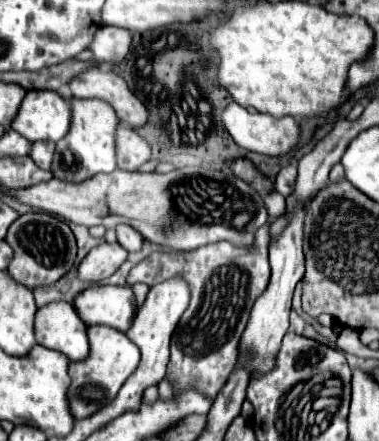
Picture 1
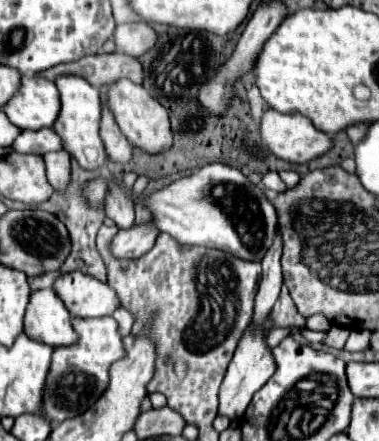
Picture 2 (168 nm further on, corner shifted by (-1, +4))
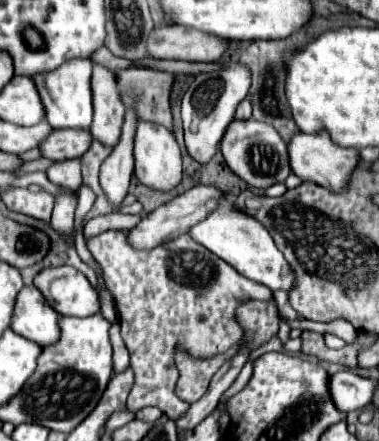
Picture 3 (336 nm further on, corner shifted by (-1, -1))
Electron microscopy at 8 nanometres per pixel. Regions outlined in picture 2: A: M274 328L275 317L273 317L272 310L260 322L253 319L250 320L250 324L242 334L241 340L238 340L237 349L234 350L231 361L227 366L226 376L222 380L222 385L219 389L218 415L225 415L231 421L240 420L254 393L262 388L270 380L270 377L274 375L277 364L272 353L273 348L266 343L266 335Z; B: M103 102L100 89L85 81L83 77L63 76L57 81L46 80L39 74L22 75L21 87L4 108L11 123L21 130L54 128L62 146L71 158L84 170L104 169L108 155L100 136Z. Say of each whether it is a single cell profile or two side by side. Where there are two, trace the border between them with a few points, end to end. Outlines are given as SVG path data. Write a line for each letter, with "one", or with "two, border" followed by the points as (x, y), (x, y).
A: one
B: two, border (55, 82), (59, 93), (60, 107), (59, 113), (53, 122), (53, 127)

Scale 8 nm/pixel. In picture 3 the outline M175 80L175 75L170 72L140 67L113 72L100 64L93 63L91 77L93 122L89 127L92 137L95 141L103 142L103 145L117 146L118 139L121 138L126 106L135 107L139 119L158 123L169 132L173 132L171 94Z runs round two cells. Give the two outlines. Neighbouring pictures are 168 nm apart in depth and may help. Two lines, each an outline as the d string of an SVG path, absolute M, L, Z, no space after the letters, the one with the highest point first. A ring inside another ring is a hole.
M93 63L91 89L93 122L89 129L92 137L103 145L117 146L126 112L118 89L117 74Z
M140 67L121 69L115 74L123 103L135 107L139 119L158 123L173 132L171 94L175 75Z

